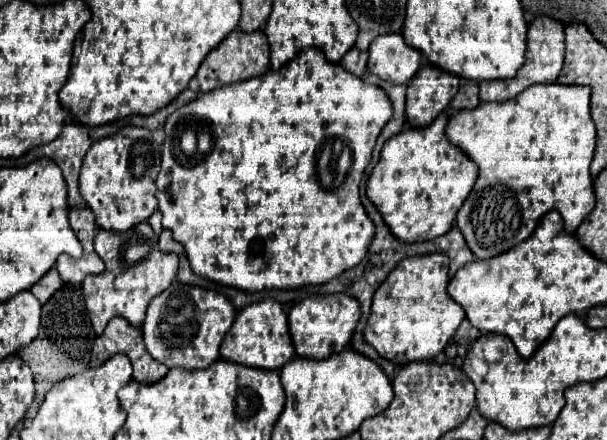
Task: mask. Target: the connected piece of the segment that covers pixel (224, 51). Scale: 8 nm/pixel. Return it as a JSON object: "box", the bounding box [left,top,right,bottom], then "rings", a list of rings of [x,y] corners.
{"box":[197,30,269,92],"rings":[[[233,30],[217,46],[217,50],[209,52],[209,56],[205,58],[205,62],[201,64],[197,72],[197,80],[199,80],[201,92],[211,92],[213,88],[221,88],[221,86],[229,86],[241,80],[249,80],[253,76],[261,76],[267,70],[269,70],[269,44],[267,44],[265,34],[261,30],[259,32]]]}

